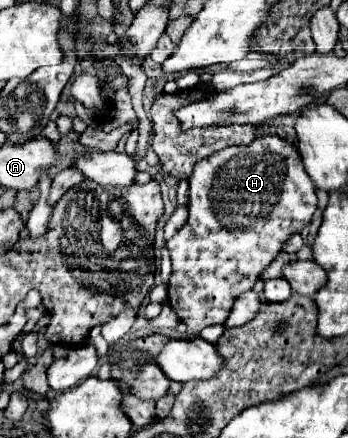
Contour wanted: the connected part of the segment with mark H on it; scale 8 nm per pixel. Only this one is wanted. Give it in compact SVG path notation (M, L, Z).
M260 136L254 144L228 146L200 162L196 162L188 192L188 220L166 242L172 256L172 274L168 282L168 304L188 326L188 334L196 336L202 328L224 324L236 298L254 288L260 272L278 256L282 244L300 232L316 210L316 194L310 176L304 172L296 146L278 136Z

